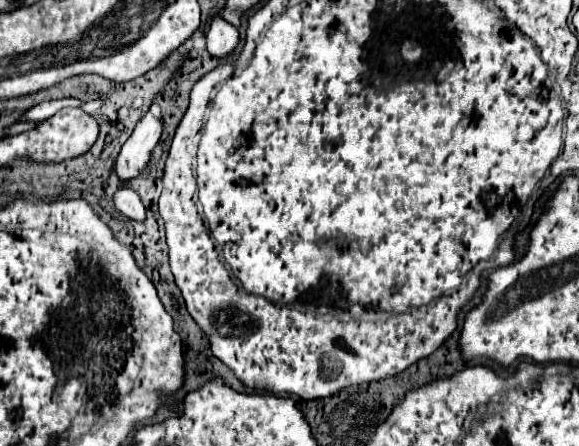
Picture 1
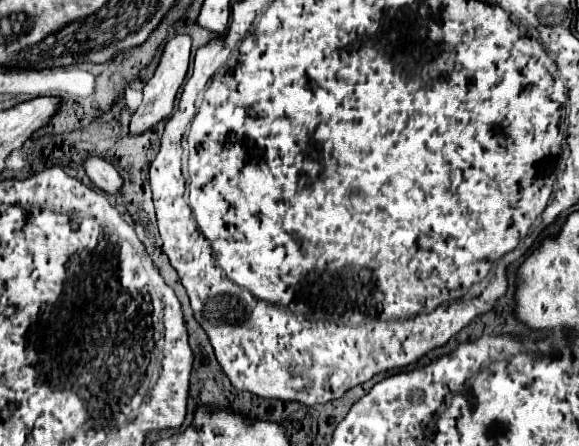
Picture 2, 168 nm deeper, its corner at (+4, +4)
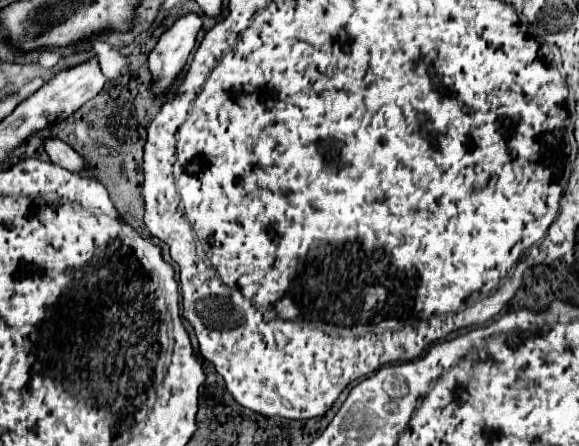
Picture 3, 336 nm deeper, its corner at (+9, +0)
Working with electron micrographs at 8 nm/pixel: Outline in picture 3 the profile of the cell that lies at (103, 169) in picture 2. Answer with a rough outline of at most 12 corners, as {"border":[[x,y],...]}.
{"border":[[45,138],[53,164],[83,170],[83,158],[59,138]]}

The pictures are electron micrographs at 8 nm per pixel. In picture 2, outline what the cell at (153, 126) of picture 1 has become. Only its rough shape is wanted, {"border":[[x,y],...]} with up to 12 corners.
{"border":[[190,36],[166,42],[130,120],[142,136],[164,120],[190,60]]}

